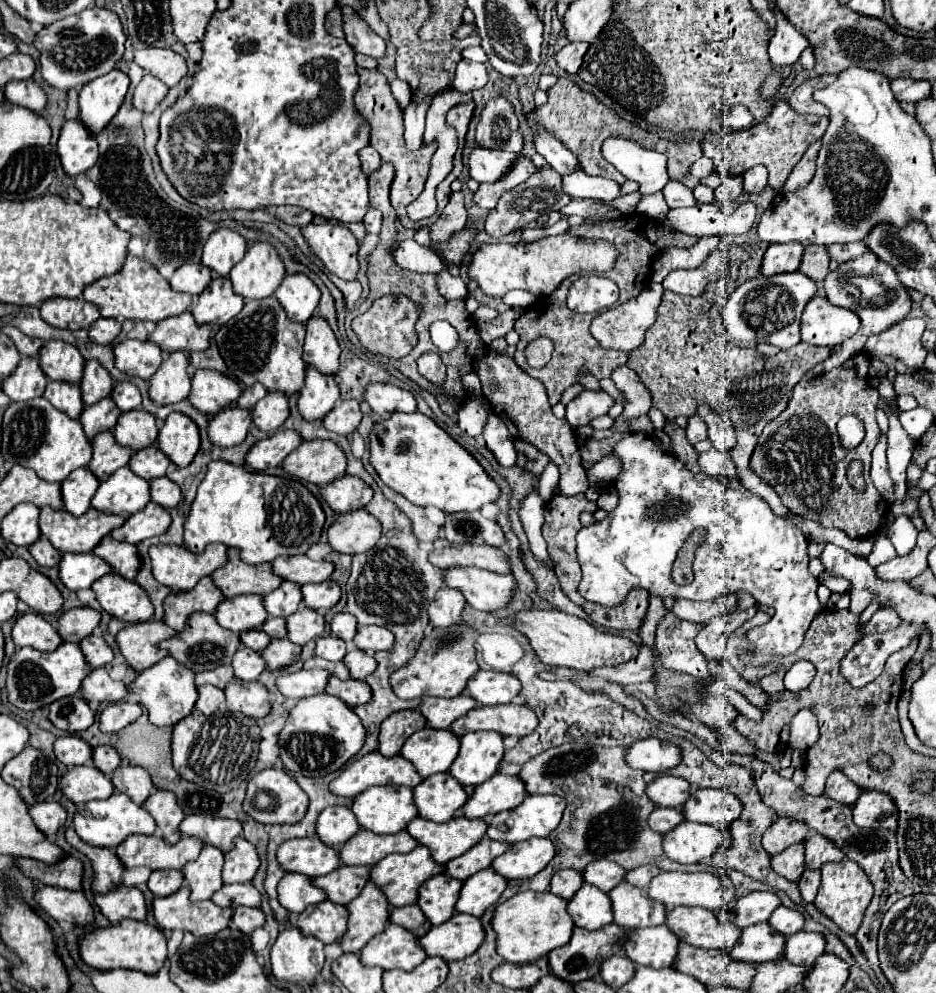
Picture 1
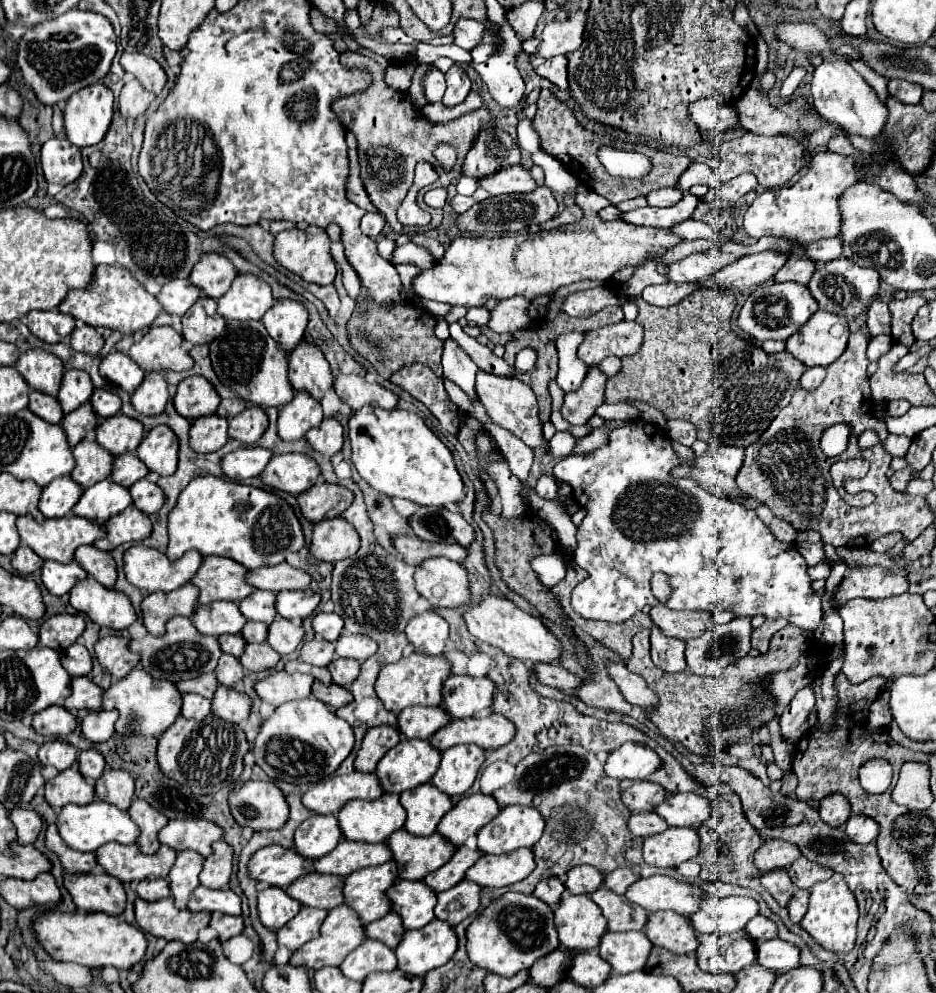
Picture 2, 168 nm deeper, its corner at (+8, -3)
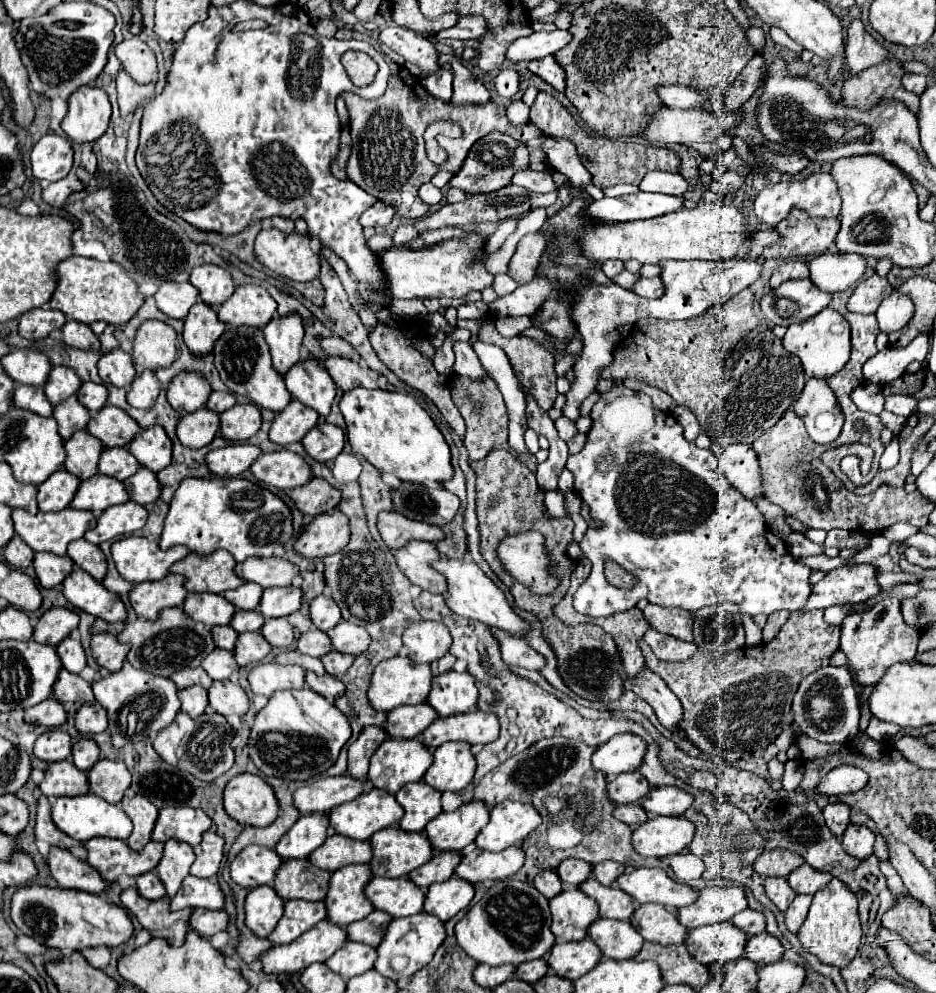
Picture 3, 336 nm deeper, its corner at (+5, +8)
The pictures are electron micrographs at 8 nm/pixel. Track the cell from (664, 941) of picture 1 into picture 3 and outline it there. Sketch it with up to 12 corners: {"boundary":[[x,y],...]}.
{"boundary":[[597,918],[587,934],[605,958],[633,958],[643,946],[631,922]]}

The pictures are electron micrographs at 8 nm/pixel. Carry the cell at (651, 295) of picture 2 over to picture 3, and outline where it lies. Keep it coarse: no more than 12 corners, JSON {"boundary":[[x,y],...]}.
{"boundary":[[639,278],[633,286],[643,298],[661,298],[661,278]]}

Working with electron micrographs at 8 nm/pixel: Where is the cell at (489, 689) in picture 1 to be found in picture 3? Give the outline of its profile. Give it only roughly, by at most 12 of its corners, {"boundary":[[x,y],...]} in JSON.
{"boundary":[[471,674],[433,678],[427,704],[439,716],[475,710]]}

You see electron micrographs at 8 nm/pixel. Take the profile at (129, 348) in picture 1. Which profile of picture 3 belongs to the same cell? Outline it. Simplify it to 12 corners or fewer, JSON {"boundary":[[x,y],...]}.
{"boundary":[[115,348],[97,362],[105,384],[129,388],[135,378],[131,354]]}

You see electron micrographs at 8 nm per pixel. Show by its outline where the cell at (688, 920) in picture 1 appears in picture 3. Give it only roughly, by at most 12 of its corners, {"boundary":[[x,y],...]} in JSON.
{"boundary":[[661,904],[635,908],[629,922],[647,942],[681,944],[687,928]]}

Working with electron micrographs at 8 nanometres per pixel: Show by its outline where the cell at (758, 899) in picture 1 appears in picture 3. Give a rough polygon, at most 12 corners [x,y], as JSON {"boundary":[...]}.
{"boundary":[[709,886],[677,910],[687,930],[747,908],[739,886]]}

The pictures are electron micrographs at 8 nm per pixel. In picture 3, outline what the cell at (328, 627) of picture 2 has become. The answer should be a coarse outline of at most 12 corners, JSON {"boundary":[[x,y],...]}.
{"boundary":[[321,594],[309,602],[309,618],[327,632],[341,620],[333,598]]}

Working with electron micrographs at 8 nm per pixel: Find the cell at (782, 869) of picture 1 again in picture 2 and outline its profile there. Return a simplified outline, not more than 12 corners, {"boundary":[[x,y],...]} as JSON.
{"boundary":[[786,869],[764,873],[760,883],[784,907],[794,895]]}

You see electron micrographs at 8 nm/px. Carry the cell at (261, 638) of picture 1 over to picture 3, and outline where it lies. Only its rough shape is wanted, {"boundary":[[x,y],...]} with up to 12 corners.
{"boundary":[[213,626],[215,646],[233,650],[237,636],[231,626]]}

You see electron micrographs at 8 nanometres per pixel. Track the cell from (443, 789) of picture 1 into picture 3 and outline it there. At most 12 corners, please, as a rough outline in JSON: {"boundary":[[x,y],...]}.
{"boundary":[[421,782],[403,786],[395,800],[399,828],[423,832],[441,812],[441,792]]}

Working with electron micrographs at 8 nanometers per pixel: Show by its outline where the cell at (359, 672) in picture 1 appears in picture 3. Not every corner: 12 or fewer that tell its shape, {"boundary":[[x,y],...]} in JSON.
{"boundary":[[337,650],[321,658],[327,674],[341,678],[353,656]]}

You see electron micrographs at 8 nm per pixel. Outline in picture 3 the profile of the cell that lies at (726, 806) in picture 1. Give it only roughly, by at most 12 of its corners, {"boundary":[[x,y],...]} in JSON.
{"boundary":[[673,786],[651,788],[639,804],[649,816],[681,816],[693,798]]}

